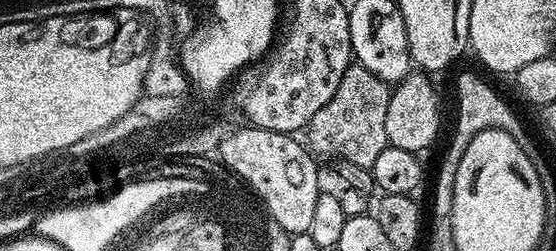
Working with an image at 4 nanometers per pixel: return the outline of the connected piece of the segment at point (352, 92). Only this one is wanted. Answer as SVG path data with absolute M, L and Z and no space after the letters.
M352 63L348 71L344 71L344 79L340 79L336 95L332 95L332 99L328 99L328 103L320 107L320 111L316 111L310 121L309 148L319 158L334 157L357 165L374 166L376 155L380 155L380 151L387 147L385 123L388 120L391 92L391 86L381 81L372 71L366 70L359 63Z

